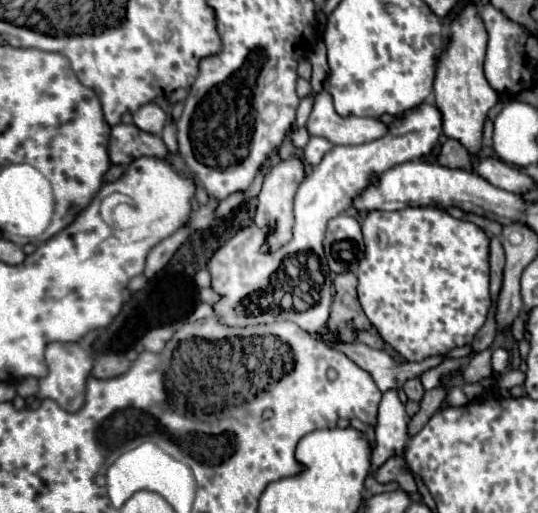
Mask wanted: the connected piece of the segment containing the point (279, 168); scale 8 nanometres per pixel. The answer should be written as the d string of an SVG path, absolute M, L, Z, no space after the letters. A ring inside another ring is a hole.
M290 155L288 159L272 165L268 169L268 173L264 175L264 183L262 183L262 189L258 193L258 209L256 209L256 217L254 217L254 223L258 227L264 227L264 225L270 225L270 223L276 223L276 231L274 235L268 239L268 247L264 247L264 251L268 249L278 249L280 245L284 245L290 237L292 237L292 223L294 223L294 215L292 215L292 199L294 199L294 193L296 193L296 187L304 181L306 177L306 171L304 171L304 161L298 157L298 155Z

